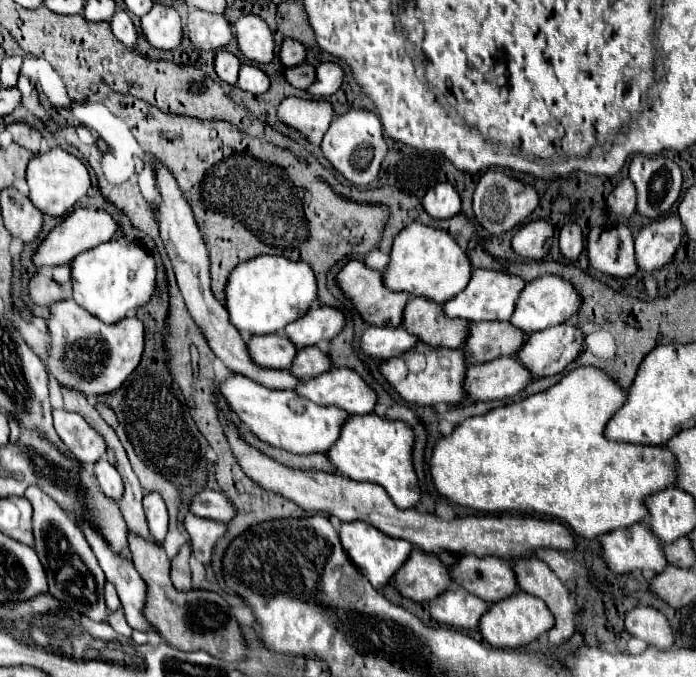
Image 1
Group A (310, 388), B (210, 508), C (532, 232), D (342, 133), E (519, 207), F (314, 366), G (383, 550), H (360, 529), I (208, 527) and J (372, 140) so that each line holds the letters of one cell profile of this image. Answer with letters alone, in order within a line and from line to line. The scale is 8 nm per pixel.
A
B
C
D J
E
F
G H
I

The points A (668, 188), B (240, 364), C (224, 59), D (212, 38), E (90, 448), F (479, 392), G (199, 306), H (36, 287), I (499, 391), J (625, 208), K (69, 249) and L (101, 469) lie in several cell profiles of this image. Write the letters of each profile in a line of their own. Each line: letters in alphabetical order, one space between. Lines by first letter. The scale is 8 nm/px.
A
B G
C
D
E
F I
H
J
K
L

